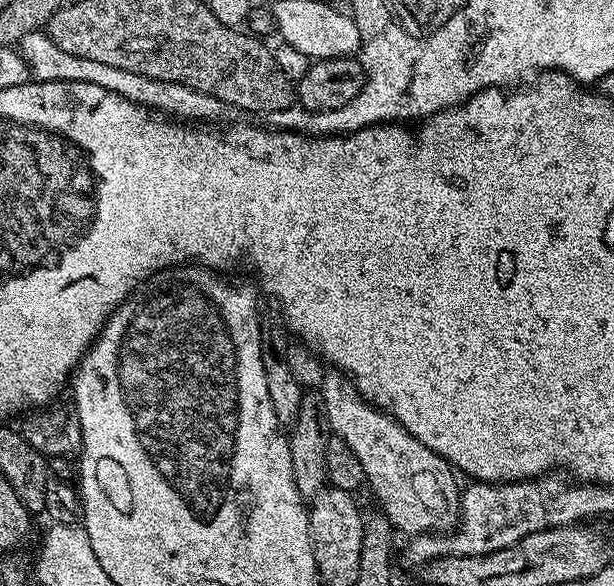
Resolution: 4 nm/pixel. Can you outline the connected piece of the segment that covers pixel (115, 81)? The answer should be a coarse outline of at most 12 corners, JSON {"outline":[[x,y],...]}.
{"outline":[[48,33],[19,43],[39,82],[90,82],[177,120],[223,103],[174,82],[63,52]]}

